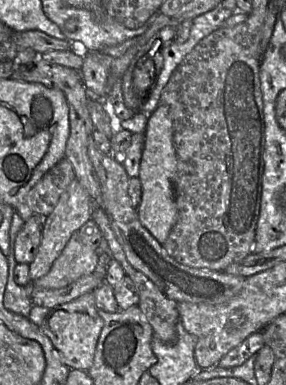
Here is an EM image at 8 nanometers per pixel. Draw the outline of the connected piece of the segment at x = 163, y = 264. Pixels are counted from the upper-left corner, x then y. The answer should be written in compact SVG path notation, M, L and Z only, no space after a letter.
M91 136L88 138L87 151L101 184L103 209L107 213L116 237L132 266L144 273L168 298L175 300L177 303L225 304L241 291L246 280L244 276L235 276L210 269L193 268L181 264L171 257L163 244L143 226L137 210L132 206L128 194L130 177L127 175L124 166L112 156L103 154L95 146Z

